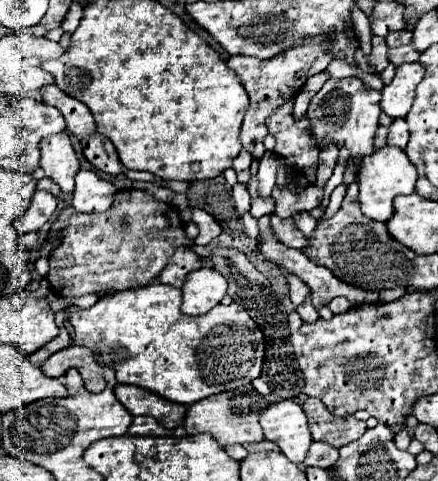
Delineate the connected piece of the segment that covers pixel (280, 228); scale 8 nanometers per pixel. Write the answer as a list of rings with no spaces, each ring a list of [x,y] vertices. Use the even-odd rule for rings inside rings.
[[[276,214],[270,216],[270,228],[272,228],[272,234],[278,242],[290,246],[290,248],[298,248],[302,250],[302,246],[306,244],[306,236],[298,230],[298,226],[294,224],[294,218],[278,218]]]

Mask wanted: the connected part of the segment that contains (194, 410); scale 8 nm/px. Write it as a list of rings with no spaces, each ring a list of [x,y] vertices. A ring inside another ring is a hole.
[[[247,387],[220,392],[220,394],[208,396],[200,402],[192,404],[186,412],[184,426],[186,426],[188,434],[210,434],[210,436],[214,436],[214,440],[220,446],[260,442],[260,440],[264,440],[264,434],[262,434],[262,428],[258,424],[258,416],[260,416],[260,412],[264,412],[266,406],[268,406],[268,402],[264,400],[264,396],[256,394],[254,390]]]

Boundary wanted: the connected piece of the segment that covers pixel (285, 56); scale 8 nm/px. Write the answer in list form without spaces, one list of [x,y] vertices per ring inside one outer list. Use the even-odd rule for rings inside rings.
[[[330,30],[330,32],[324,32],[320,36],[312,36],[312,38],[306,36],[306,42],[302,46],[290,48],[290,50],[270,58],[270,60],[258,60],[258,58],[248,58],[248,56],[230,56],[228,58],[228,62],[226,62],[228,70],[238,76],[240,84],[246,88],[248,98],[250,98],[250,106],[248,106],[248,112],[246,112],[246,118],[242,124],[240,140],[242,140],[242,146],[254,158],[260,160],[264,154],[262,140],[268,134],[266,124],[264,124],[268,114],[272,114],[276,108],[280,108],[280,104],[284,104],[284,100],[294,98],[310,76],[322,72],[330,64],[332,42],[334,42],[334,32]]]

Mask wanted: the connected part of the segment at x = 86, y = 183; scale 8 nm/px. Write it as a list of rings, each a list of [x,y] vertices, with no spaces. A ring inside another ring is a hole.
[[[80,170],[76,174],[76,186],[72,192],[72,206],[78,212],[104,212],[112,206],[116,188],[114,184],[102,180],[94,170]]]

